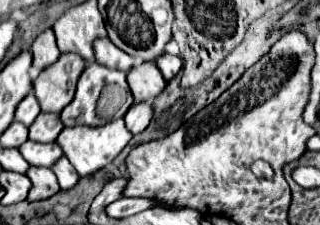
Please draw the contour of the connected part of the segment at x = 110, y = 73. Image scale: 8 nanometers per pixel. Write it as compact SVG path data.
M99 63L87 65L79 77L77 93L75 93L73 101L61 111L63 125L65 127L75 127L75 125L97 127L97 125L103 125L103 119L97 117L95 107L97 107L97 99L99 99L103 87L109 83L117 83L117 85L129 89L125 83L125 73L115 71L115 69L107 69Z

